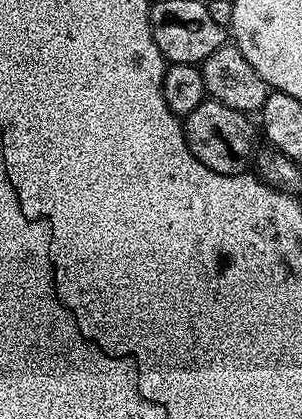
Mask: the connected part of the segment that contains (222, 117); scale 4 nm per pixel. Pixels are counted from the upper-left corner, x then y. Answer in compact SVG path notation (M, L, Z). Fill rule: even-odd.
M206 100L194 108L194 112L183 115L182 125L186 144L194 156L206 168L219 174L243 174L253 165L258 153L256 146L256 126L253 119L241 110L226 108L226 104Z

